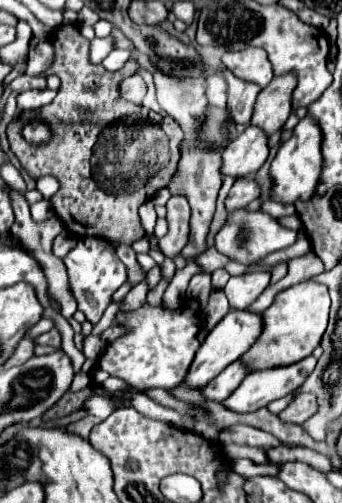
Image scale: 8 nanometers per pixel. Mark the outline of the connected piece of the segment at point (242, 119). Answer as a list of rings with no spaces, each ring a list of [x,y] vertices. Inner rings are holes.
[[[203,62],[203,78],[211,76],[213,72],[221,72],[225,82],[227,82],[227,108],[233,116],[233,120],[237,124],[249,124],[249,118],[253,114],[253,104],[255,104],[255,98],[259,94],[259,86],[251,84],[251,82],[245,82],[245,80],[239,80],[235,78],[229,70],[225,70],[223,66],[217,66],[217,68],[211,68],[207,62]]]

